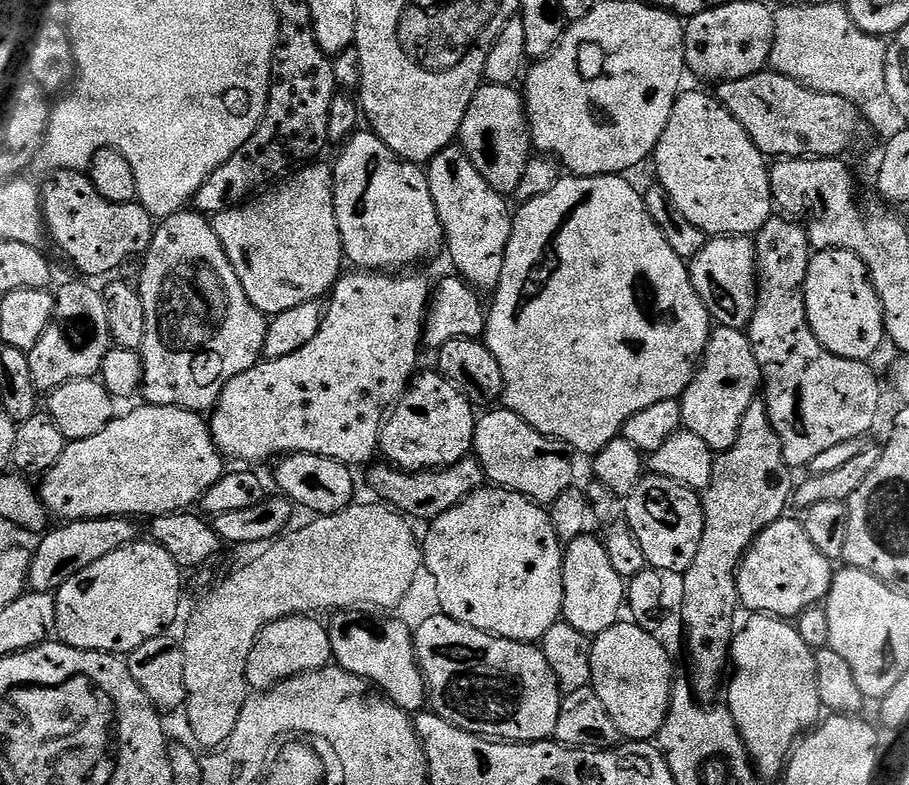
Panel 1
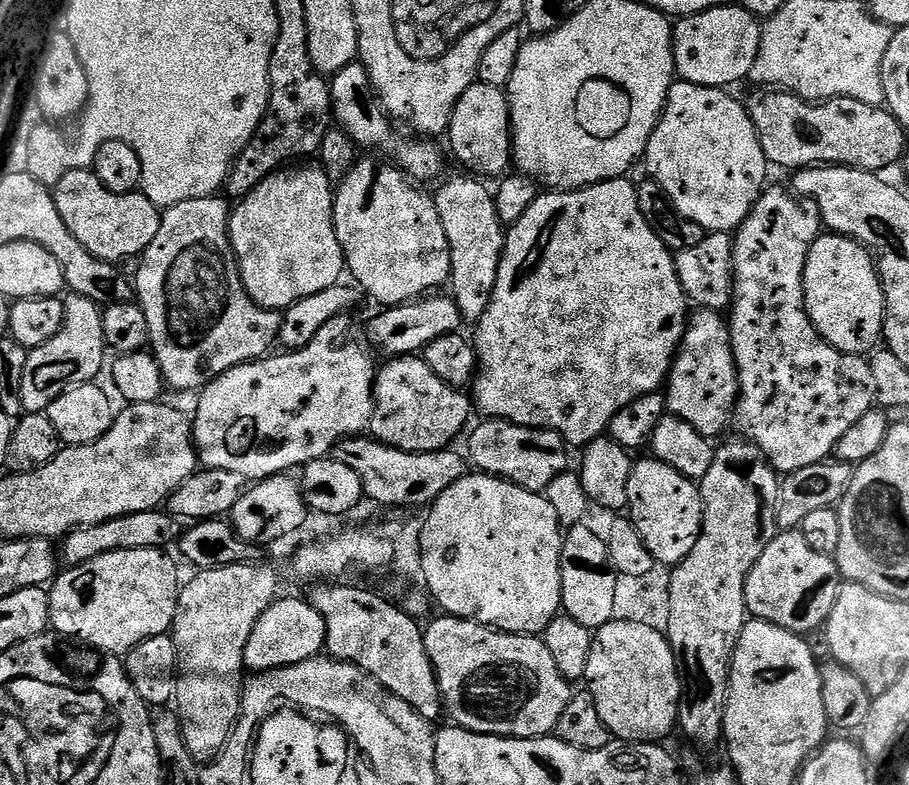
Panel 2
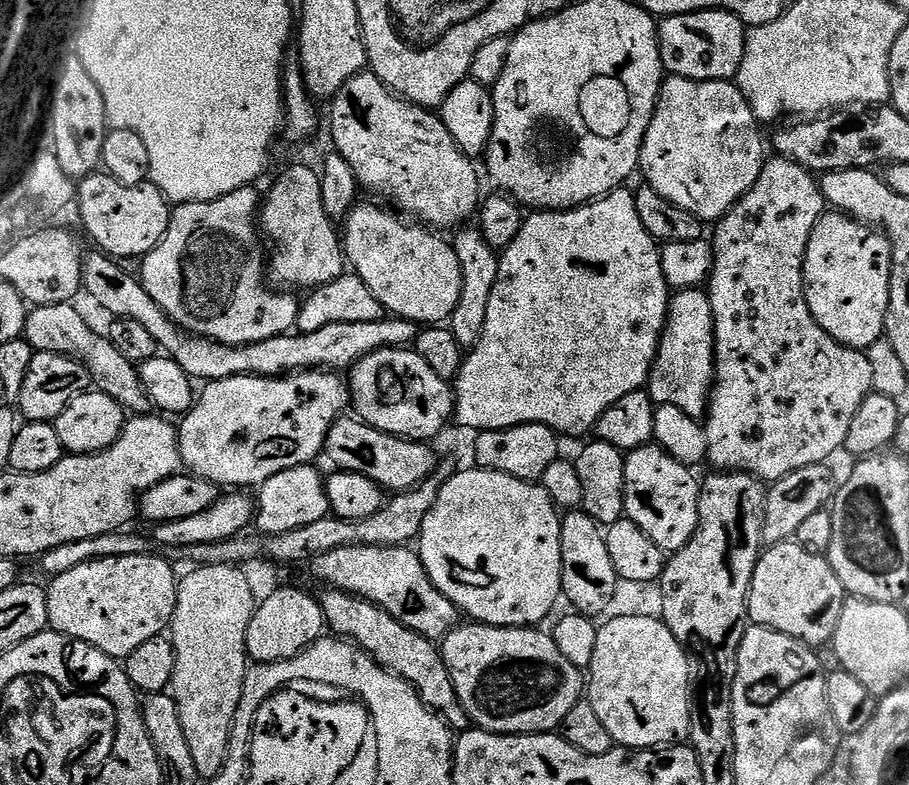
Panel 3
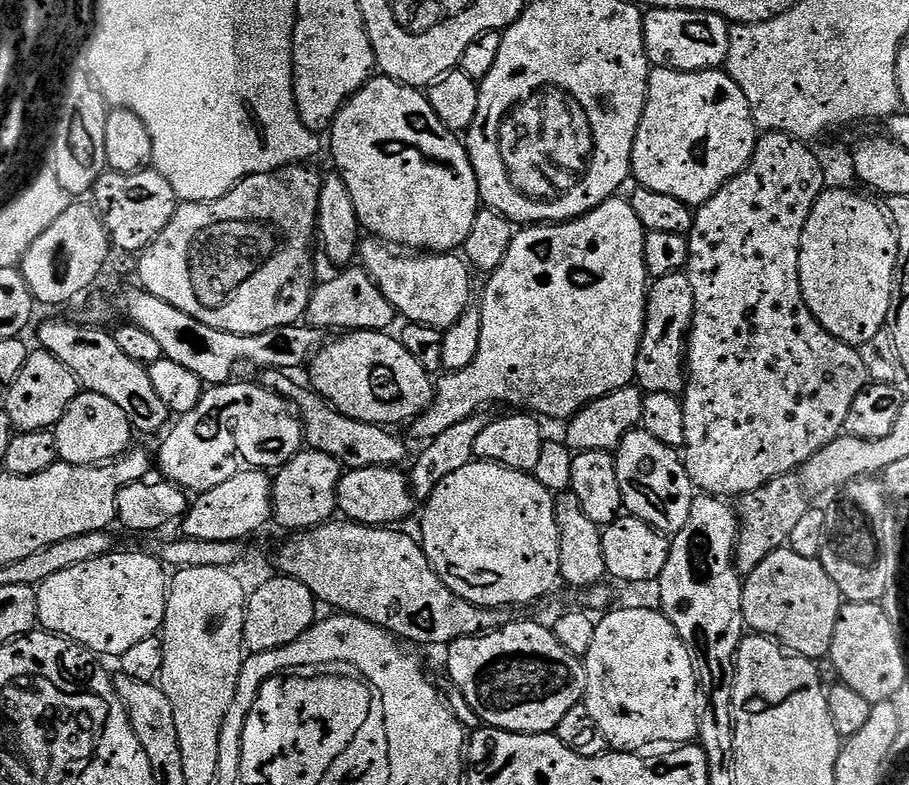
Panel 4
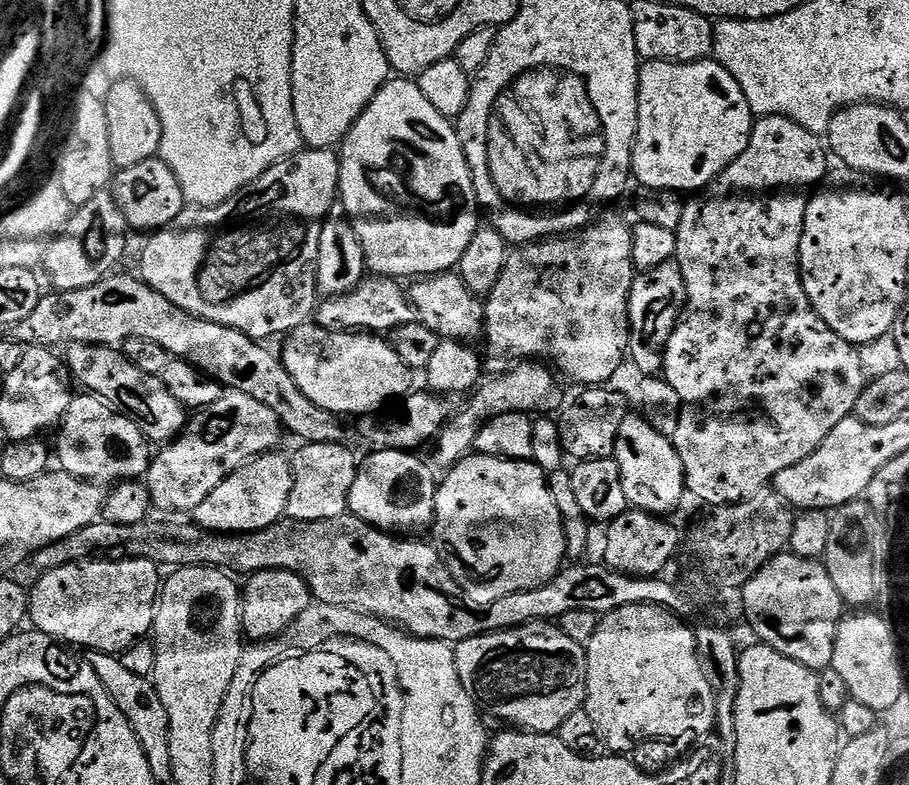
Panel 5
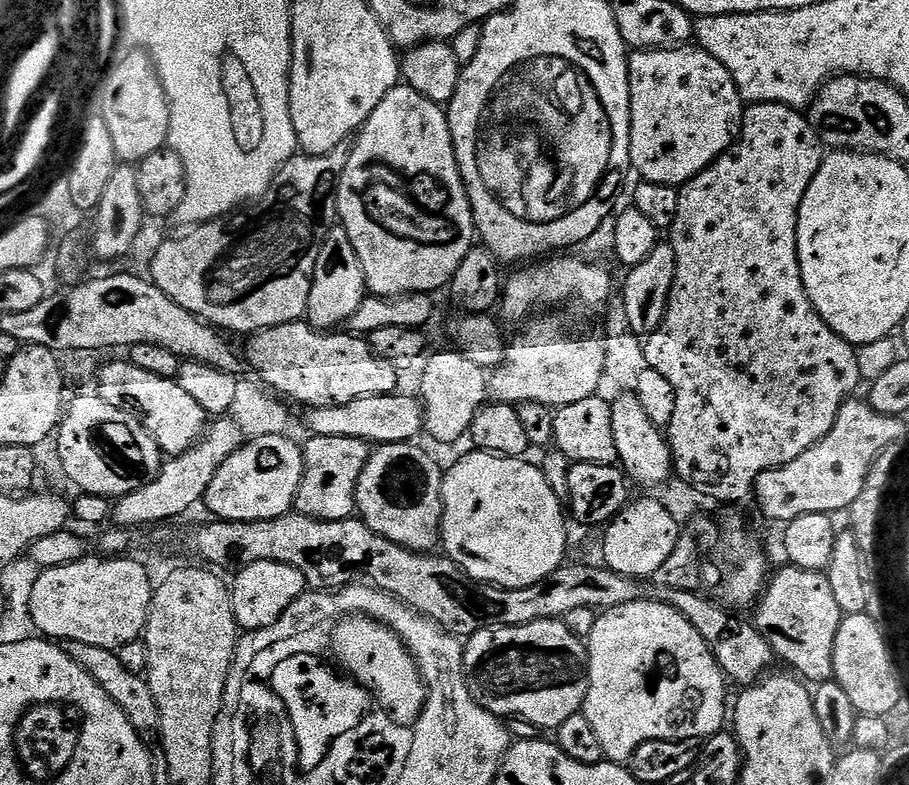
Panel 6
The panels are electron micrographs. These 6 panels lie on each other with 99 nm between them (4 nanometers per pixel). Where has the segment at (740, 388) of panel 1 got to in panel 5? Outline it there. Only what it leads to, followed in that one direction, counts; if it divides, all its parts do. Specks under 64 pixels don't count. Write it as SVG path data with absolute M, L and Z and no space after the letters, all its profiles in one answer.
M675 259L662 262L662 266L654 266L654 270L633 275L628 299L630 338L627 355L641 377L660 376L663 373L666 342L670 342L670 334L674 334L680 315L684 313L685 302L686 282Z

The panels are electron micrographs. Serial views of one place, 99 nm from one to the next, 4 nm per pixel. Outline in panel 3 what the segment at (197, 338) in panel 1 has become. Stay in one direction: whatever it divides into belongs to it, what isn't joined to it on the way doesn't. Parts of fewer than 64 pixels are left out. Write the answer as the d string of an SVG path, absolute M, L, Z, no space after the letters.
M252 186L239 188L217 200L198 202L197 204L182 204L173 207L170 226L166 226L166 234L162 234L158 246L154 246L154 250L150 250L148 255L143 257L142 264L144 264L144 269L138 272L139 279L144 285L146 294L150 294L150 298L154 298L156 305L183 331L191 332L193 336L203 336L209 340L217 340L220 344L229 344L235 348L240 348L244 344L264 342L266 338L274 338L275 336L291 333L296 328L296 319L300 313L301 306L301 301L299 299L295 300L292 297L295 295L291 291L277 290L275 287L269 286L266 283L266 256L265 253L260 253L262 240L258 235L256 225L258 220L258 196L256 200L256 190Z

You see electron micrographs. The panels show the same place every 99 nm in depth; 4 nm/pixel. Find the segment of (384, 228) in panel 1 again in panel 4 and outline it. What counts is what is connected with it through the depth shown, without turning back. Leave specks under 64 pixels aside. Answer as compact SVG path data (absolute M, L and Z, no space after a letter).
M364 238L358 249L358 260L382 294L386 294L390 306L394 306L396 313L407 323L443 330L454 326L464 312L473 307L474 272L463 255L397 254L379 238Z

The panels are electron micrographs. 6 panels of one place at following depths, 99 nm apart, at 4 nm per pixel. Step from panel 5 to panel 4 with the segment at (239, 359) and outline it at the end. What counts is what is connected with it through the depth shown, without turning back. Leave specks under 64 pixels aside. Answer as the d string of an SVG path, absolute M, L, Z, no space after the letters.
M265 368L258 380L263 387L276 392L284 400L294 405L304 429L304 444L311 451L330 454L330 458L340 461L345 469L354 468L395 468L403 465L408 456L408 448L395 436L395 431L378 424L367 424L350 418L332 407L323 396L316 395L311 387L295 384L287 371L279 368Z

